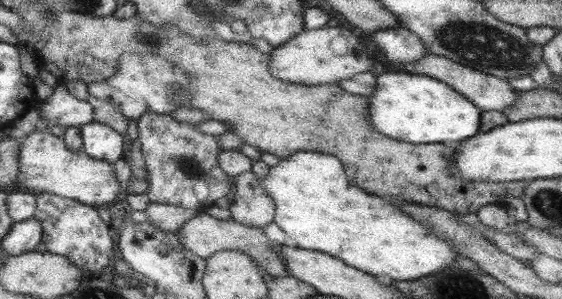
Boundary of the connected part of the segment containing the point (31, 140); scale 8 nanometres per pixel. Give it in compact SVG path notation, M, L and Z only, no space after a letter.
M51 128L44 132L35 130L20 145L22 145L22 148L20 148L20 172L18 172L17 182L22 183L27 188L32 188L34 193L49 192L66 198L78 199L84 204L93 206L118 201L120 186L114 165L103 160L96 160L84 150L80 152L70 150L69 145L62 137L54 136Z

